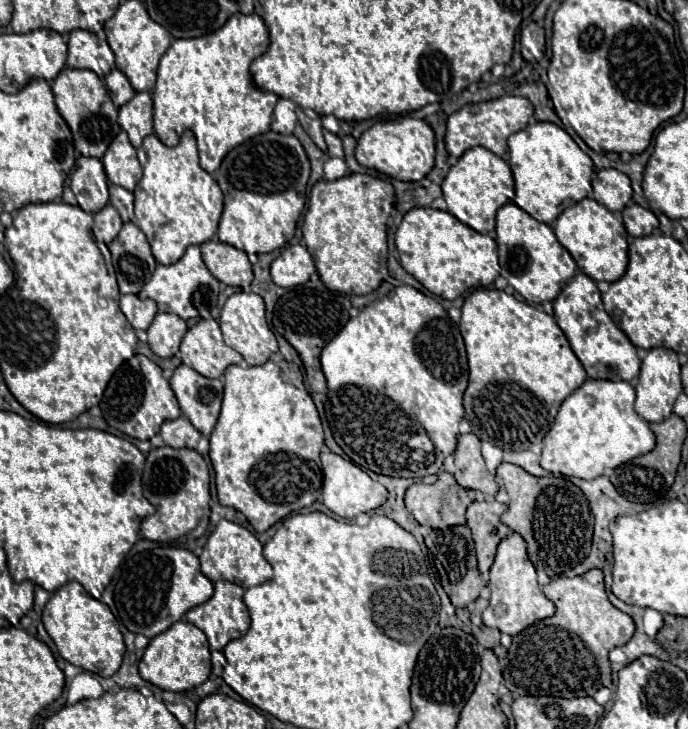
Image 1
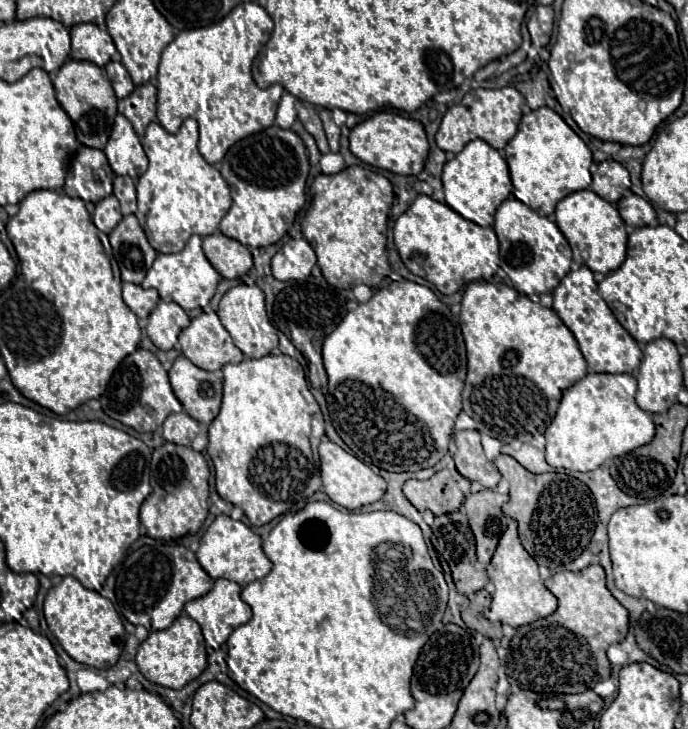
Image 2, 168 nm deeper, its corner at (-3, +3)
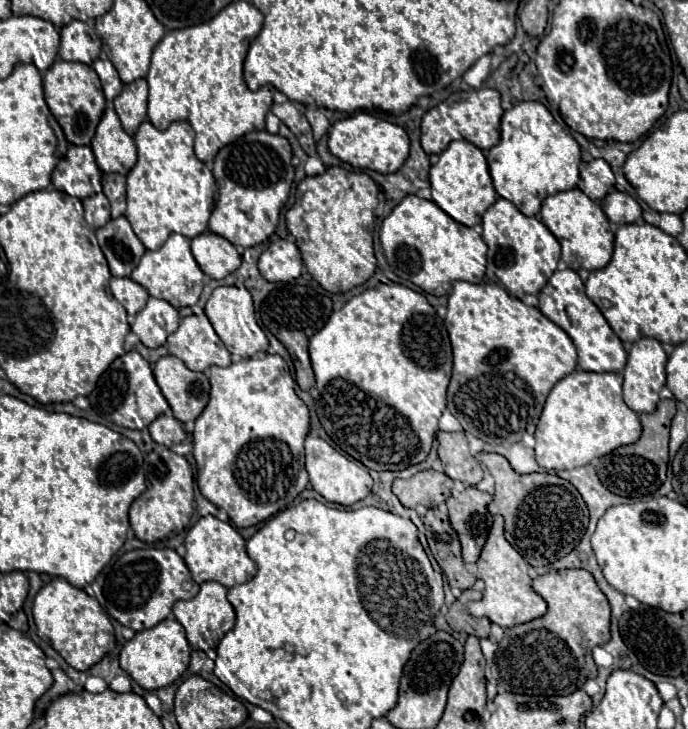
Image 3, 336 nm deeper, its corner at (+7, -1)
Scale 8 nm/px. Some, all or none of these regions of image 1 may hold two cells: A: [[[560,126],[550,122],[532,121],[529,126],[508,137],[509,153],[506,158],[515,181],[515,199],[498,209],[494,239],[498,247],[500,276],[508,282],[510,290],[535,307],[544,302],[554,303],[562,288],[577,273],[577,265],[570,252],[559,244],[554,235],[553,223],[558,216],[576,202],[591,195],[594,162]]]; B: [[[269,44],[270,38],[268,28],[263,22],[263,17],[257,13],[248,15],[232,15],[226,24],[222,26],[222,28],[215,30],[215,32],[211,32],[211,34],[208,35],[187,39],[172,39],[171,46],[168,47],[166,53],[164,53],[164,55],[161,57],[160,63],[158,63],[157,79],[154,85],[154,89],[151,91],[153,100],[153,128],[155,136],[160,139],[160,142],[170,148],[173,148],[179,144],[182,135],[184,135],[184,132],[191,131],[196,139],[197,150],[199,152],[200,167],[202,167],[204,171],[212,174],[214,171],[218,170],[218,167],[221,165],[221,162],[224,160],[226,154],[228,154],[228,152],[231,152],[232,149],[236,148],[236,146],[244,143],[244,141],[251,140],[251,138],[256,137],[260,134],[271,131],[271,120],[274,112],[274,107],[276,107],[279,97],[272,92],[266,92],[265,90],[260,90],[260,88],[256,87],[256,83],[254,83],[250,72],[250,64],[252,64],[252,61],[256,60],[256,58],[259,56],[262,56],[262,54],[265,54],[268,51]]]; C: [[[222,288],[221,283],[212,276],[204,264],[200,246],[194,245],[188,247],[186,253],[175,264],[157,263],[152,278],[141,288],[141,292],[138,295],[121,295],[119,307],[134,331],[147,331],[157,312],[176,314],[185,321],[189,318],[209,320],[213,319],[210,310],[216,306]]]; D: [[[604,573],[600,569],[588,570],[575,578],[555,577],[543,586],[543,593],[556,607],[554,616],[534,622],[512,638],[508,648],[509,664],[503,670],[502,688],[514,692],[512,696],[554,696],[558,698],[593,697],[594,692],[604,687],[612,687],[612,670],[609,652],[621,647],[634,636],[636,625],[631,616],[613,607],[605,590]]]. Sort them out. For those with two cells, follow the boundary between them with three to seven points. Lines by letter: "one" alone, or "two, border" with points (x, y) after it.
A: two, border (513, 203), (534, 218), (551, 226)
B: one
C: two, border (136, 295), (141, 299), (151, 299), (158, 311)
D: one

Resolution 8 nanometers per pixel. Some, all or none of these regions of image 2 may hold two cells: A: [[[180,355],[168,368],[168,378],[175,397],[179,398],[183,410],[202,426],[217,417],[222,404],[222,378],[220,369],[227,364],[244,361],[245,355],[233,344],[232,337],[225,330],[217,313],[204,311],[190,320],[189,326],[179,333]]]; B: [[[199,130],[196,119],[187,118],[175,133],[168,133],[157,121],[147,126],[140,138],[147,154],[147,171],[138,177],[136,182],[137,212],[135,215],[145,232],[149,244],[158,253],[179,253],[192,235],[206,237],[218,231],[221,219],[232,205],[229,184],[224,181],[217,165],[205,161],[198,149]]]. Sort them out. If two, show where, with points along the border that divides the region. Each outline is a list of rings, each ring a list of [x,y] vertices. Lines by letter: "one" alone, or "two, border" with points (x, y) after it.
A: two, border (180, 354), (200, 368), (219, 372)
B: one

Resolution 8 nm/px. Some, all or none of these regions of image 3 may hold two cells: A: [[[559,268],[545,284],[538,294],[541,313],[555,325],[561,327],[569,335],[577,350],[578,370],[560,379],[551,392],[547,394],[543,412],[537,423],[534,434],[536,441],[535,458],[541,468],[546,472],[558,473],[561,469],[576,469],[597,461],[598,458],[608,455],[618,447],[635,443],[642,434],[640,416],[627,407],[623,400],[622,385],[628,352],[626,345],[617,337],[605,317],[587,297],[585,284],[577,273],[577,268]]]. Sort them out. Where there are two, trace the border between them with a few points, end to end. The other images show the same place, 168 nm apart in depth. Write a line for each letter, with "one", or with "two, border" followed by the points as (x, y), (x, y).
A: two, border (579, 369), (592, 372), (611, 371), (621, 374)

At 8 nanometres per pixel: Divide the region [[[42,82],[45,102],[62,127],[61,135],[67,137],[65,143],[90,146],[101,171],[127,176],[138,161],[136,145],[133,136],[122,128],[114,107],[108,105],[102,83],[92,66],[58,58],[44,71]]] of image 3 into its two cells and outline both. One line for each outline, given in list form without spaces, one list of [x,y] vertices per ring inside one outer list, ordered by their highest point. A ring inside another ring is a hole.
[[[58,58],[42,74],[44,98],[57,123],[61,125],[61,135],[65,134],[65,143],[78,146],[91,146],[95,138],[97,125],[108,105],[97,73],[92,66],[83,63],[63,61]]]
[[[107,105],[103,112],[90,149],[104,173],[127,176],[138,161],[133,136],[122,128],[119,116],[111,105]]]

